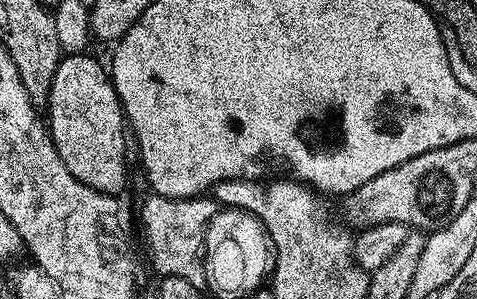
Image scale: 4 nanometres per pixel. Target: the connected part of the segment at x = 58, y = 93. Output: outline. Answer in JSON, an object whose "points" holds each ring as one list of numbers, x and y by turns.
{"points":[[88,52,70,53,62,56,59,67,55,67,55,75,51,79,51,91,49,92,49,99,47,102,47,110,49,109,49,117,47,113,47,128,49,130,49,136,53,139,54,147,59,151,59,159,63,159,67,171,71,171,71,175,75,175,75,179,79,179,79,183,83,183,87,187,91,187,100,193,121,195,121,192,125,189,125,133,127,137,125,113,121,109,121,100,113,86,110,70,106,68,106,66,104,69,95,58,89,56,90,54]]}

